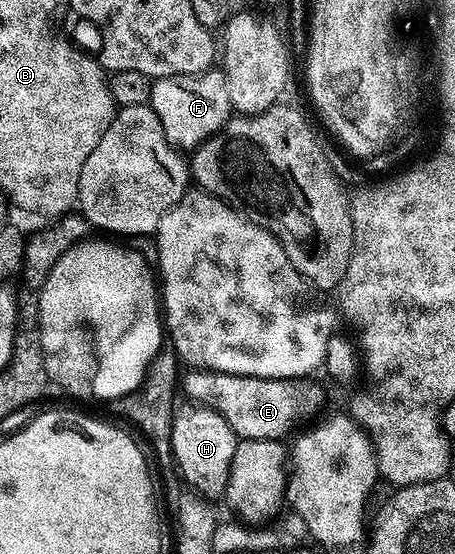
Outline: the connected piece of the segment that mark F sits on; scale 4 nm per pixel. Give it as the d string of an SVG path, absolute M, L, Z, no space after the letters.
M217 67L191 77L156 78L151 84L148 105L159 115L159 123L163 123L163 135L178 151L192 151L209 137L218 136L233 109L227 95L227 79Z

